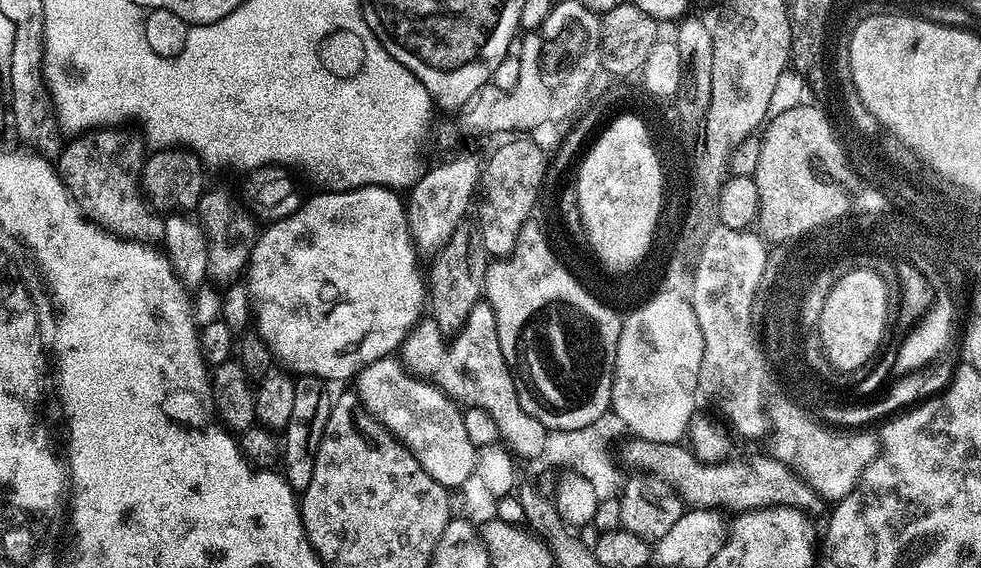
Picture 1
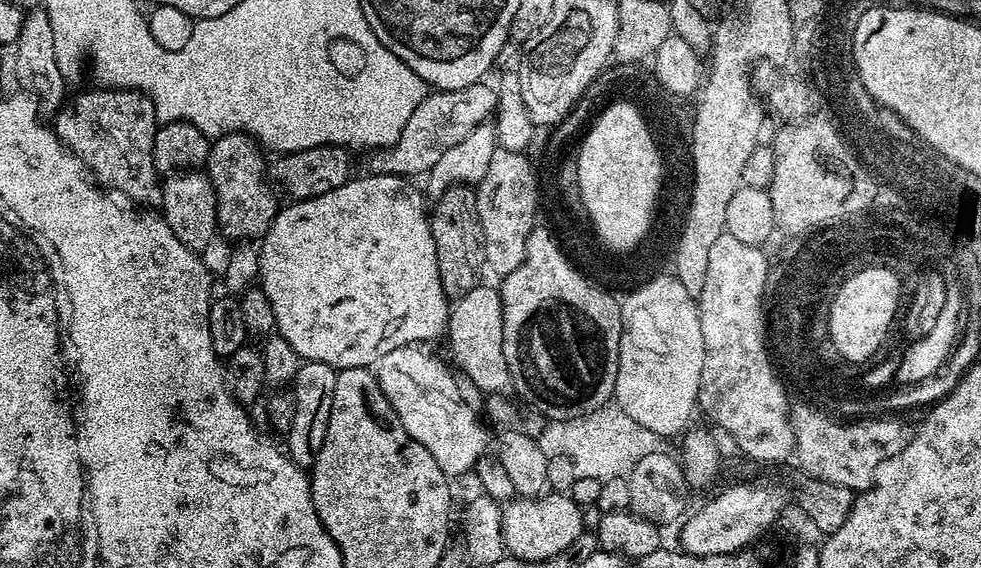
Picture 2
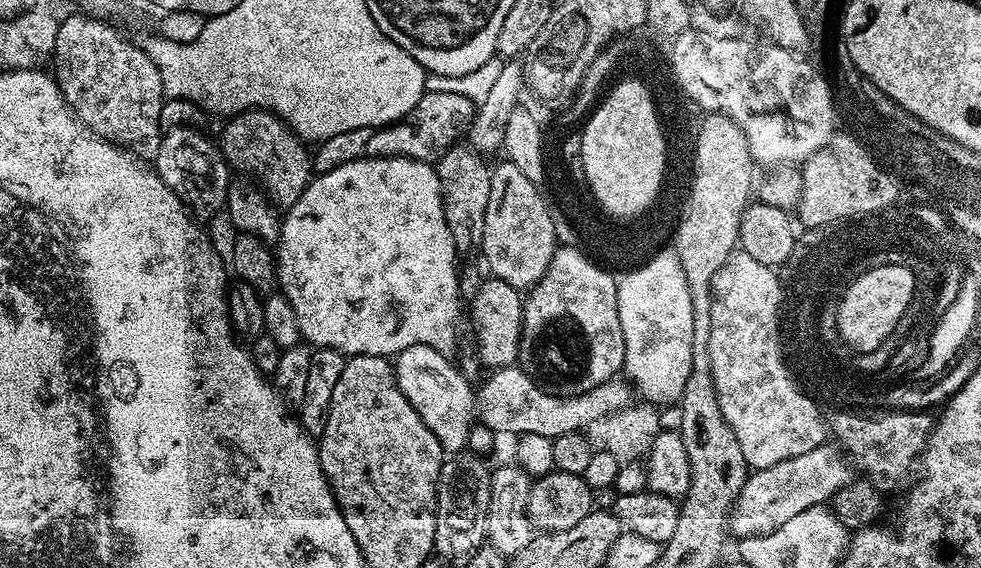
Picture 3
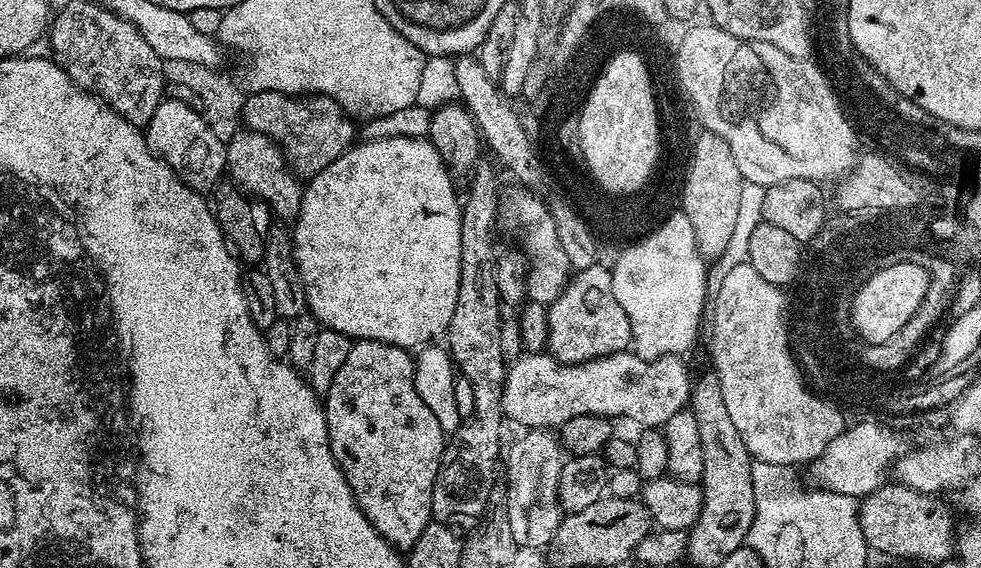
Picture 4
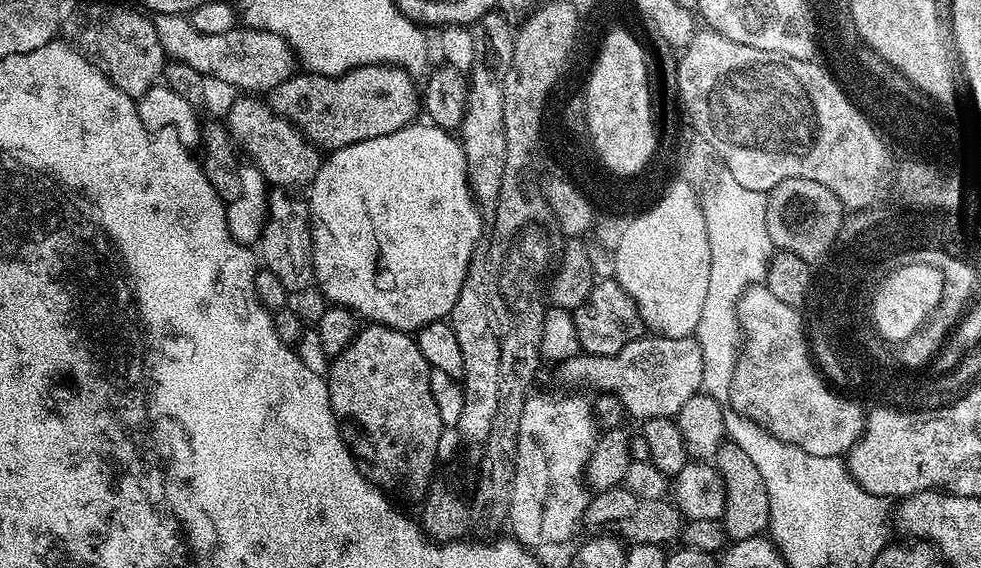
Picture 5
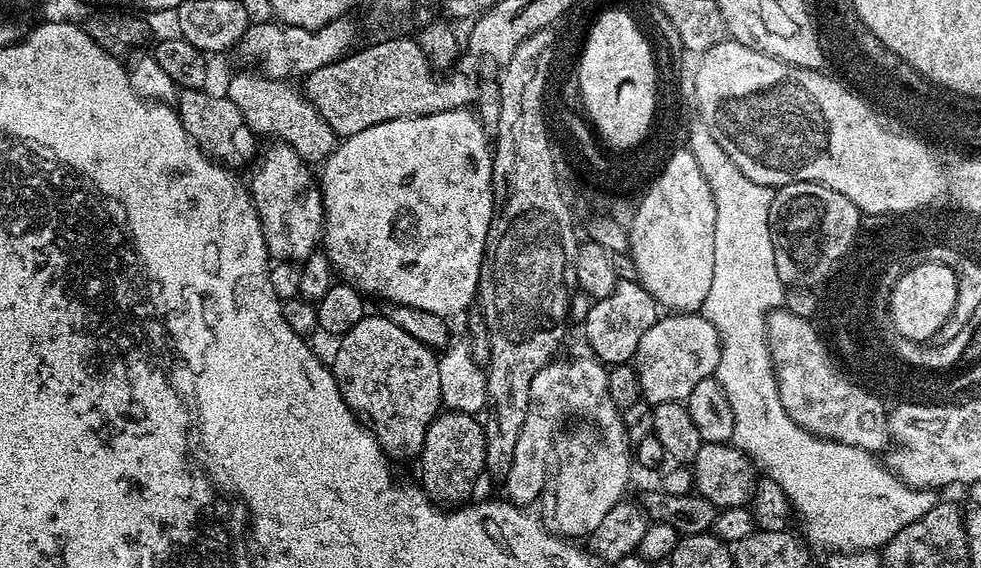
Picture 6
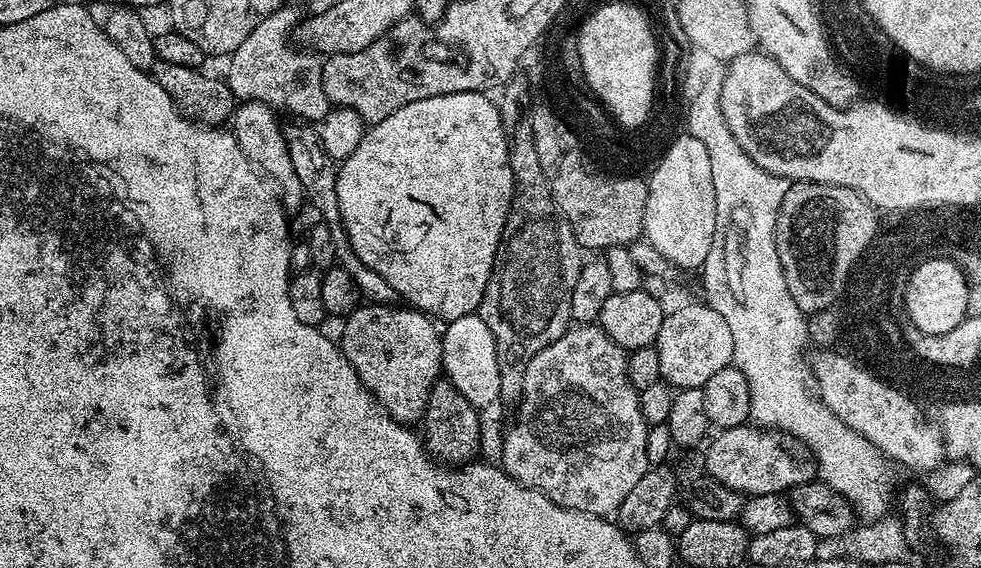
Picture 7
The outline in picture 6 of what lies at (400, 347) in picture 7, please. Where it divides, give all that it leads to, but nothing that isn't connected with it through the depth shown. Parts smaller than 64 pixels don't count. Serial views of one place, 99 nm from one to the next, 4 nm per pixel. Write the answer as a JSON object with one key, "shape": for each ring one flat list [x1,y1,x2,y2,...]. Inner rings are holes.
{"shape":[[365,314,362,318,362,322,358,322,358,326,351,328,345,336,339,337,337,344,340,345,336,348,336,357,334,357,333,360,330,360,330,367,332,369,332,377,335,378,336,385,338,386,344,401,350,406,350,410,354,415,360,419,360,423,363,424,365,428,369,428,370,431,372,431,374,438,380,443,380,448,383,450,385,456,391,458,393,461,415,461,417,457,419,457,422,446,426,442,426,430,430,430,434,418,439,416,442,411,440,402,442,382,438,378,438,366,440,365,440,361,437,353,427,345,418,341,413,335,408,334,401,326,396,326,394,322,387,320,387,318,381,314,375,314,375,316,372,316,372,314]]}

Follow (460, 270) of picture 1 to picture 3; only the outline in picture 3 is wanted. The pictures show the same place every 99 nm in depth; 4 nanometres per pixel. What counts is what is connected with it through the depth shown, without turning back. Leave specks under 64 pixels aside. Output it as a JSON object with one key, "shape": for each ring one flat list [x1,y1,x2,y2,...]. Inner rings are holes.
{"shape":[[456,142,445,149,435,161,434,167,440,179,442,206,446,214,446,226,450,226,450,238,454,238,457,249,473,247,484,234,486,201,490,198,492,168,484,165,485,157,467,143]]}

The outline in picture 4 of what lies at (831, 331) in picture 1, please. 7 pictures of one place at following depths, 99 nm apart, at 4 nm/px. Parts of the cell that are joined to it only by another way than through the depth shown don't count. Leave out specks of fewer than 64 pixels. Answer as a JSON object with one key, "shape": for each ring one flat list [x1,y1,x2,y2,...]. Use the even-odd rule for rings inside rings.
{"shape":[[904,264,904,268,887,268,876,276,876,280,872,280,872,284,867,285,868,288,863,288,864,292,858,292,851,300,851,325,863,343,877,344,886,342,890,334,902,330,910,314,918,310,922,296,926,294,928,275,926,270,908,268,908,264]]}

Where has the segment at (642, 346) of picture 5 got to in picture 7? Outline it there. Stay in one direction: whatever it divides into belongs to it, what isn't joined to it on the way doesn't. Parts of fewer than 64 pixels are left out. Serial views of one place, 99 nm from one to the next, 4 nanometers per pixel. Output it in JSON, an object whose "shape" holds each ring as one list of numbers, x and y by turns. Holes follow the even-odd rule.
{"shape":[[706,302,700,304,684,304,667,313,662,322,662,330,658,330,658,338,654,347,661,366,660,379,673,389,703,388,718,370,732,364,734,354,734,338,730,334,730,326,726,326,726,318,718,314]]}

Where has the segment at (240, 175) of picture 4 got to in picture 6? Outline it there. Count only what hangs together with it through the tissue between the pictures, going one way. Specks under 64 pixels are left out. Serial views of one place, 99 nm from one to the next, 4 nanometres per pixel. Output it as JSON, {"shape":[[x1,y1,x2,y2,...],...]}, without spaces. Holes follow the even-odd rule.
{"shape":[[260,70,254,72,237,71,230,78,228,99,242,112,242,118,249,130,257,137,272,136,273,141,290,146,297,154,309,162,323,162,336,149,336,131,328,125,326,118,314,110,303,91,294,86,291,79,276,79,266,76]]}

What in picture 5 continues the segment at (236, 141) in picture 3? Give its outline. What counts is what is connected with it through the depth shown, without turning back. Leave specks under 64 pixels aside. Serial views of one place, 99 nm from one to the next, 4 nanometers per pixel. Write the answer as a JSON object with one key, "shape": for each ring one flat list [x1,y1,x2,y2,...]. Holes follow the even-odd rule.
{"shape":[[367,64,340,76,300,75,304,76,293,74,268,90,266,99,279,116,287,116,321,150,345,148,354,142,394,134,422,112,417,81,394,64]]}

